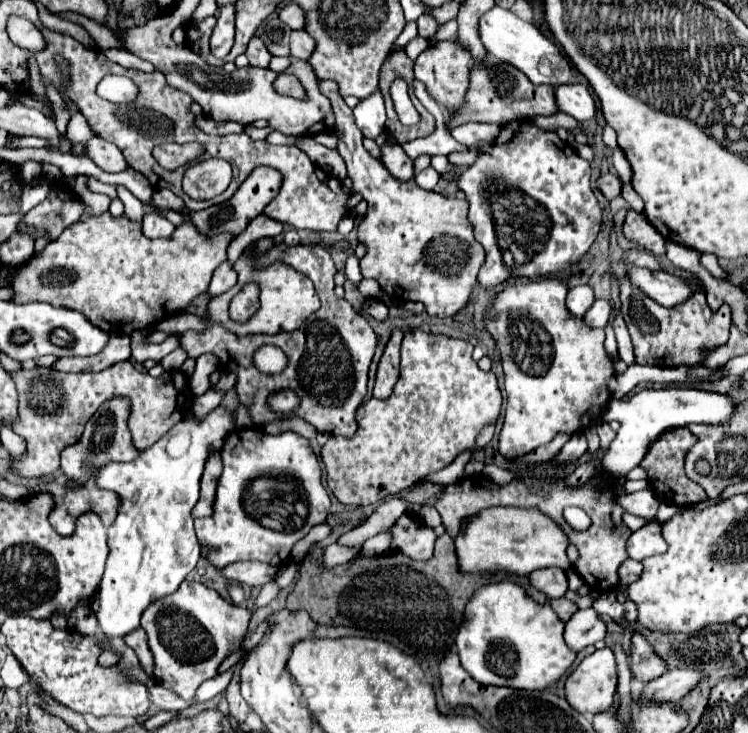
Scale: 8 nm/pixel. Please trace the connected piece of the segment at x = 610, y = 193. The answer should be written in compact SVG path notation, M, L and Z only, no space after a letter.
M601 173L601 177L597 179L597 187L605 199L613 199L621 191L621 181L613 173Z

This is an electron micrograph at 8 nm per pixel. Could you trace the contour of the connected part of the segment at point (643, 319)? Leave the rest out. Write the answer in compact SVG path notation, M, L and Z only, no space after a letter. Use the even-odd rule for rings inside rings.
M623 281L620 286L621 315L629 329L635 359L639 365L659 365L659 367L693 367L703 361L703 351L713 351L724 345L730 334L732 323L731 308L723 304L717 313L711 313L701 287L693 287L689 301L675 307L661 307L636 287Z

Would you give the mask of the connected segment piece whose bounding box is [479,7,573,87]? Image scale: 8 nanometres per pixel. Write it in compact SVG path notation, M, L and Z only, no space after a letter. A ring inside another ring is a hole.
M493 7L479 19L479 37L487 53L497 57L499 61L511 63L513 67L521 69L535 85L549 83L555 87L555 85L573 81L571 63L565 59L559 47L551 39L547 39L533 23L519 19L515 13L503 7Z

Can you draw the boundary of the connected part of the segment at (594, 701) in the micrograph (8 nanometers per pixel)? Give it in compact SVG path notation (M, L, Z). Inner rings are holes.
M609 647L585 657L579 667L567 677L565 681L565 699L567 703L577 709L579 713L603 713L605 709L609 709L609 705L613 705L613 697L615 697L615 689L617 689L617 671L615 671L615 657L613 651Z

